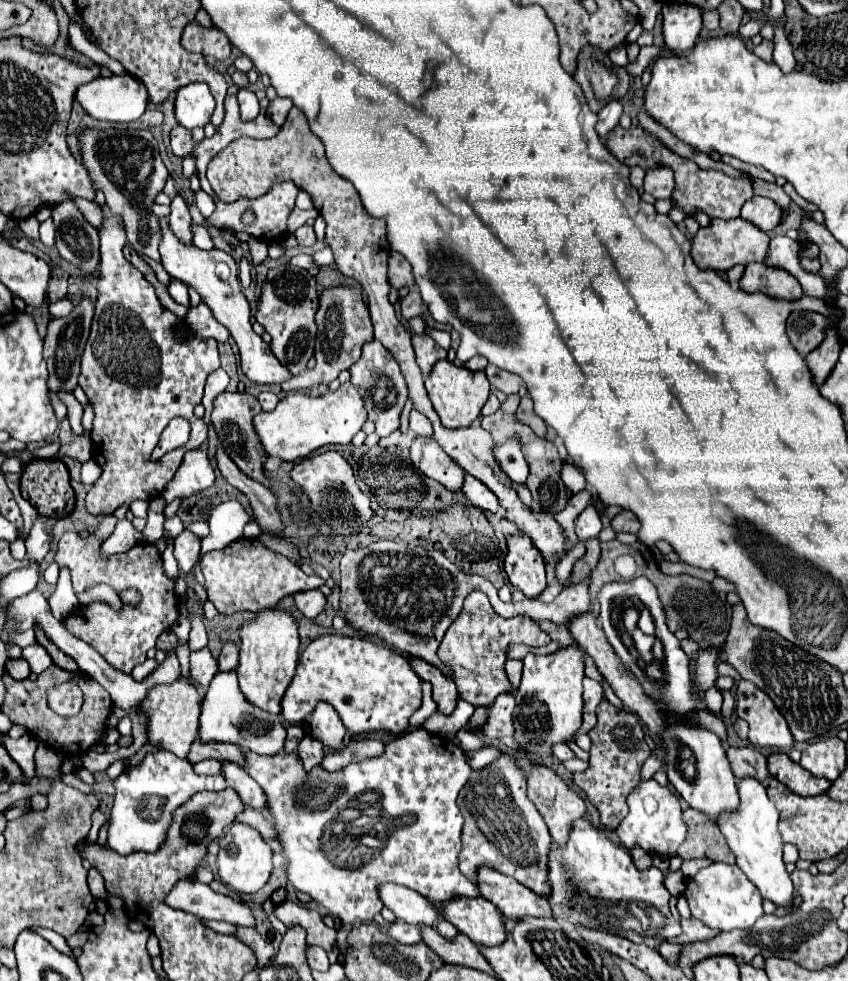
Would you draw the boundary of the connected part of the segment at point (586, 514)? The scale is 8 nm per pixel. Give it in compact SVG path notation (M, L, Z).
M591 505L583 509L583 513L577 517L575 525L577 525L577 537L579 537L581 541L587 541L587 539L591 539L591 537L597 537L599 531L601 531L601 527L603 527L597 511L595 511Z

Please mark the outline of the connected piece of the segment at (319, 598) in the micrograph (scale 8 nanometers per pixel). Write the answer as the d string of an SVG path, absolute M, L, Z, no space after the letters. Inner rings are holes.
M311 589L311 591L301 591L295 595L295 603L297 609L307 617L307 619L315 619L327 603L327 597L319 591L319 589Z

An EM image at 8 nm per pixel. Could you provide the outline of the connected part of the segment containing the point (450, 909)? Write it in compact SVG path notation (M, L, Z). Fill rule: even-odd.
M455 897L441 903L439 913L479 945L491 947L505 941L505 927L501 925L503 915L483 897Z

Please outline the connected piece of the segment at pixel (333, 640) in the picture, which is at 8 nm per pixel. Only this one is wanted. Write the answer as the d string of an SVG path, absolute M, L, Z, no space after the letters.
M321 635L299 657L297 675L281 701L285 721L303 723L319 701L335 707L353 737L371 731L405 735L409 731L409 717L421 707L421 677L391 647L363 637Z

